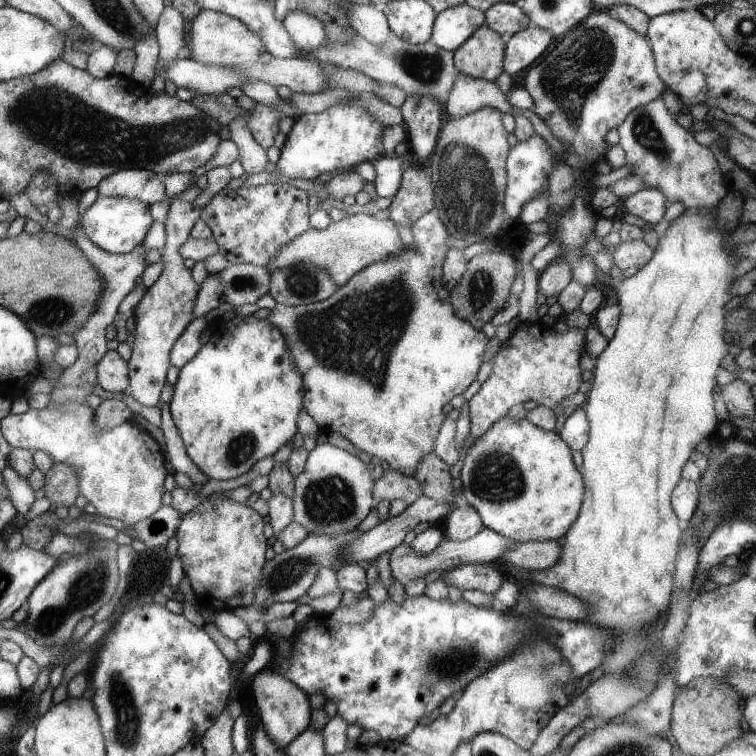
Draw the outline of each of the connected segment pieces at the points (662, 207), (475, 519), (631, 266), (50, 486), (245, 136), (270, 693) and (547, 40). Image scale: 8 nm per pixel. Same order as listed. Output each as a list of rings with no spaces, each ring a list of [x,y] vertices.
[[[646,188],[620,201],[624,210],[650,224],[662,222],[669,207],[667,195],[658,188]]]
[[[461,499],[456,501],[454,510],[446,520],[447,538],[454,542],[462,542],[472,538],[482,530],[482,519],[470,504]]]
[[[644,239],[621,242],[611,252],[613,264],[620,268],[624,277],[636,274],[653,254],[654,250]]]
[[[56,462],[45,475],[45,497],[50,500],[53,508],[58,504],[70,508],[80,494],[76,472],[68,464]]]
[[[242,115],[236,116],[230,124],[230,136],[232,140],[238,144],[239,159],[246,174],[252,175],[258,172],[264,172],[268,164],[268,157],[266,157],[266,149],[262,148],[253,134],[246,126],[246,120]]]
[[[271,667],[264,668],[262,672],[254,675],[251,682],[253,708],[256,710],[256,717],[262,726],[267,728],[268,734],[279,746],[284,749],[302,734],[306,728],[311,727],[310,702],[308,694],[302,687],[296,686],[286,675]]]
[[[528,26],[526,29],[509,36],[507,42],[506,71],[510,76],[526,70],[542,52],[552,44],[551,31],[540,27]]]

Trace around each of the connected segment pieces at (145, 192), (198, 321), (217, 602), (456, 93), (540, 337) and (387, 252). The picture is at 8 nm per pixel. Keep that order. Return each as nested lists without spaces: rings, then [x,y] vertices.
[[[124,169],[103,178],[96,188],[98,196],[138,198],[150,205],[166,198],[164,177],[154,170]]]
[[[204,317],[193,318],[172,347],[170,354],[171,366],[179,369],[189,360],[192,360],[198,350],[202,348],[202,345],[200,345],[202,332],[208,329],[209,325]]]
[[[232,499],[206,500],[184,514],[176,530],[177,556],[196,595],[198,608],[234,611],[256,600],[256,586],[266,564],[264,519],[252,507]]]
[[[459,73],[455,86],[451,90],[451,96],[445,102],[446,112],[451,118],[458,118],[480,110],[482,106],[492,106],[503,110],[504,114],[516,114],[512,112],[514,107],[506,100],[504,92],[498,88],[495,81],[474,79]]]
[[[521,323],[502,344],[491,374],[468,401],[472,438],[482,437],[516,404],[532,400],[554,410],[564,398],[578,392],[582,384],[580,358],[584,344],[586,334],[581,328],[570,327],[566,332],[555,332],[541,323]]]
[[[354,213],[344,216],[342,220],[332,221],[326,229],[311,228],[307,233],[300,234],[294,241],[288,242],[288,246],[284,246],[276,258],[272,258],[272,264],[267,268],[272,273],[292,264],[314,264],[326,270],[330,278],[341,287],[366,266],[384,262],[396,254],[404,253],[404,250],[407,248],[402,242],[400,230],[392,220],[378,220],[370,214]]]

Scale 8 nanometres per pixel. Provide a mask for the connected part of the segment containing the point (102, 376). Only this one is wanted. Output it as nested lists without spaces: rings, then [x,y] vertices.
[[[109,350],[97,367],[98,383],[108,392],[128,393],[130,368],[118,351]]]

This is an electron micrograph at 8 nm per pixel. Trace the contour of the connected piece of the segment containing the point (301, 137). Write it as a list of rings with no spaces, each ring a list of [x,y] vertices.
[[[336,104],[319,113],[304,113],[294,119],[286,145],[276,162],[276,175],[281,183],[290,180],[314,180],[324,172],[354,171],[362,162],[377,164],[384,159],[383,134],[385,126],[356,104]]]

